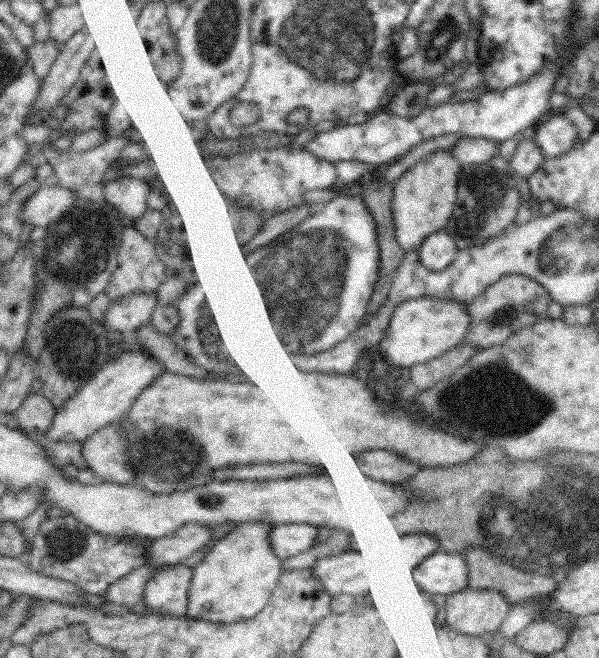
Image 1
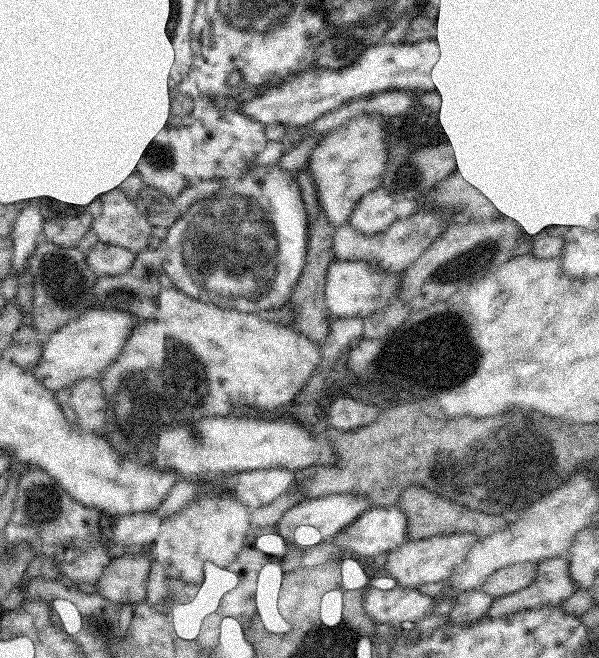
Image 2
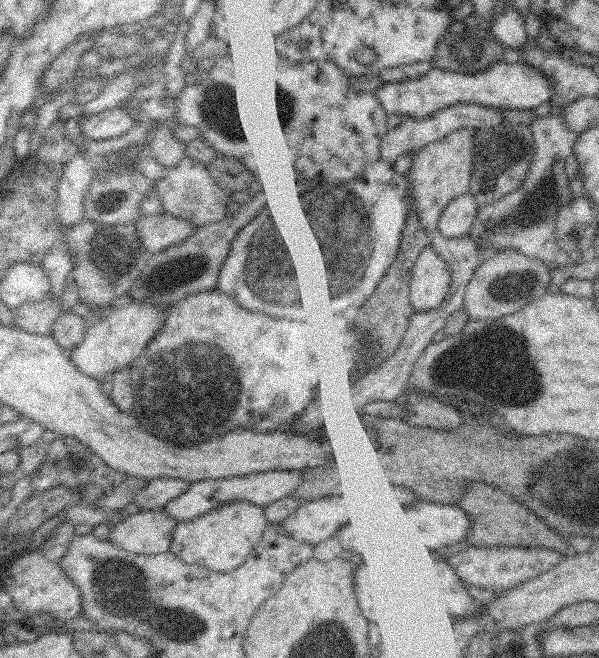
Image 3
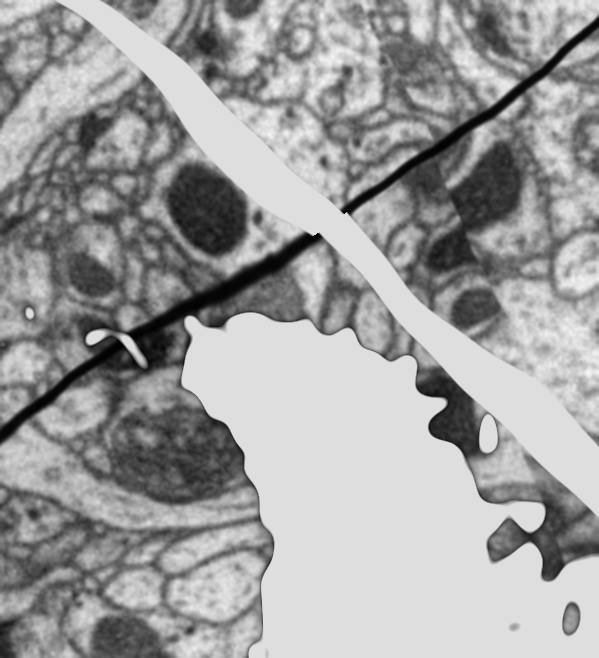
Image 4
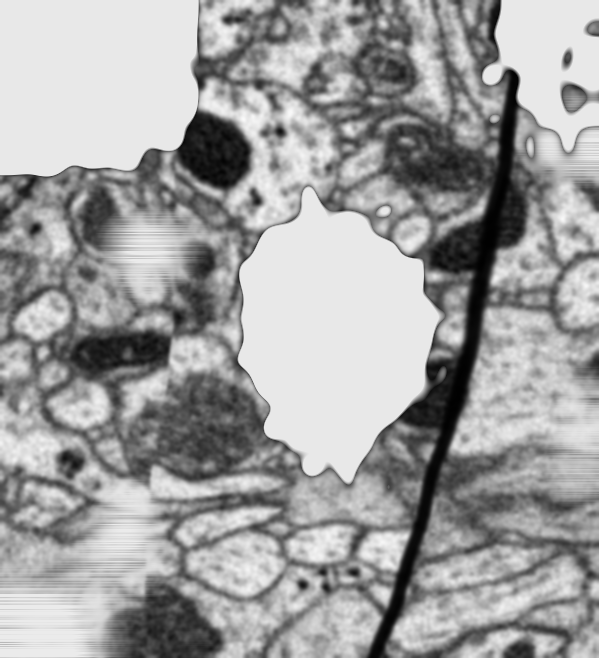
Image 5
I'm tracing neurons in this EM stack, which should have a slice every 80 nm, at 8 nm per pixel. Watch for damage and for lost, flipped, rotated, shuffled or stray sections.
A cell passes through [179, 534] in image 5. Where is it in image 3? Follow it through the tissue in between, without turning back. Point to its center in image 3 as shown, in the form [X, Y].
[259, 489]

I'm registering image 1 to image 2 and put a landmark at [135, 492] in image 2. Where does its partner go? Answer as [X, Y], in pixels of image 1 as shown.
[156, 522]

